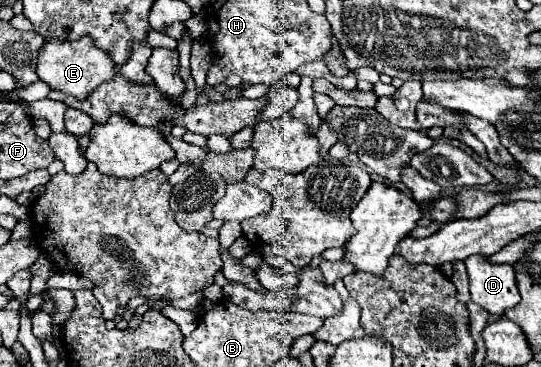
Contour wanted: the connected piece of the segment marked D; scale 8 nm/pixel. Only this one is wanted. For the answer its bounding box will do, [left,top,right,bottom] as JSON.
[464,256,520,318]

